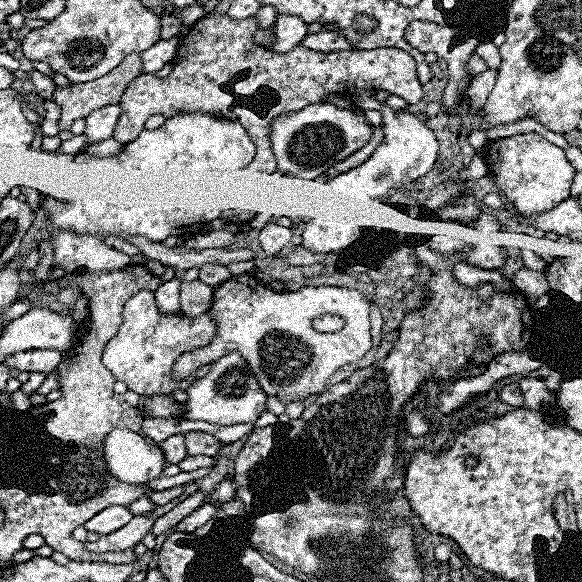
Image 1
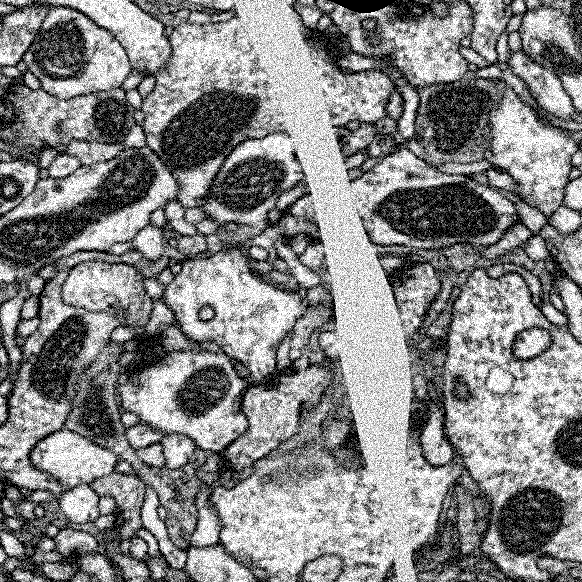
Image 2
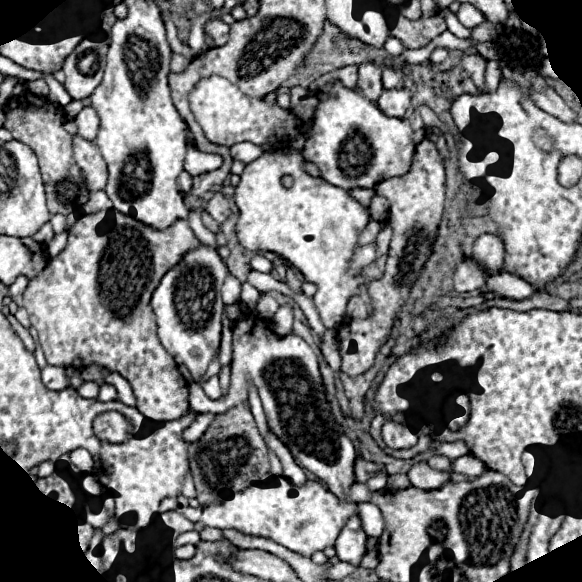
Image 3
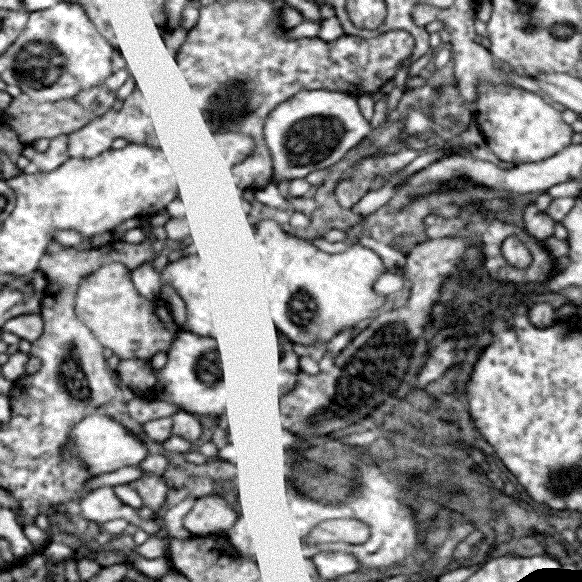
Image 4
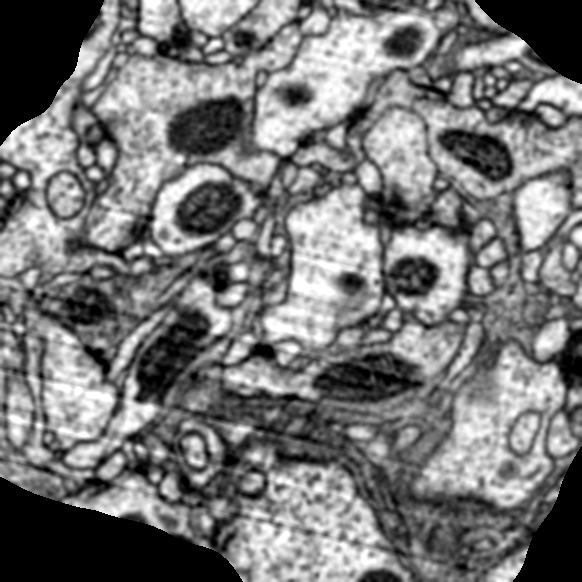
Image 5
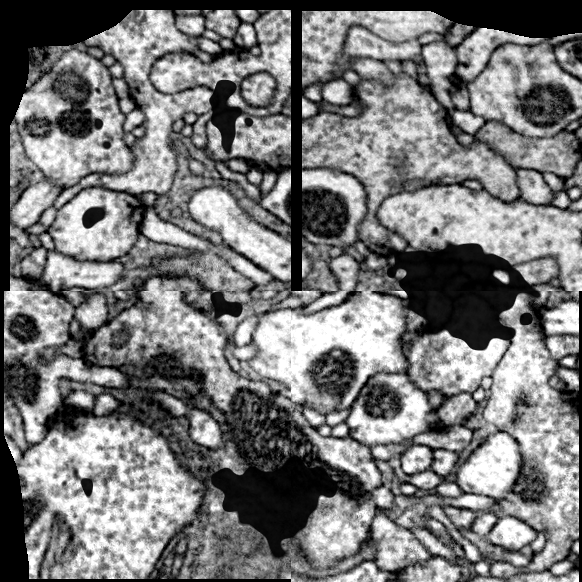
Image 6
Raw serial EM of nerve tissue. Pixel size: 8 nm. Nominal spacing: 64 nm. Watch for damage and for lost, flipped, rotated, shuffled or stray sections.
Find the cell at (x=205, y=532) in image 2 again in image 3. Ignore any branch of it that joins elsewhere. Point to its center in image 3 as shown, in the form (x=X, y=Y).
(x=493, y=78)

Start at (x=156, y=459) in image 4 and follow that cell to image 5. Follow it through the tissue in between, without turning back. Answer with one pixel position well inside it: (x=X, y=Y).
(x=532, y=261)

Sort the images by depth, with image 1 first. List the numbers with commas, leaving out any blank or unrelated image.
1, 6, 4, 5, 3, 2

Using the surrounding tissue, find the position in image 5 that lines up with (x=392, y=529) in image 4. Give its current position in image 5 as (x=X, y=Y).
(x=502, y=473)

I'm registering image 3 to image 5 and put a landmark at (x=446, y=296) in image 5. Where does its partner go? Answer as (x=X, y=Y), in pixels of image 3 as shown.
(x=387, y=142)

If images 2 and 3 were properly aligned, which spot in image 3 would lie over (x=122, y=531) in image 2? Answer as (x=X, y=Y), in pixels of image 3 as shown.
(x=442, y=7)

